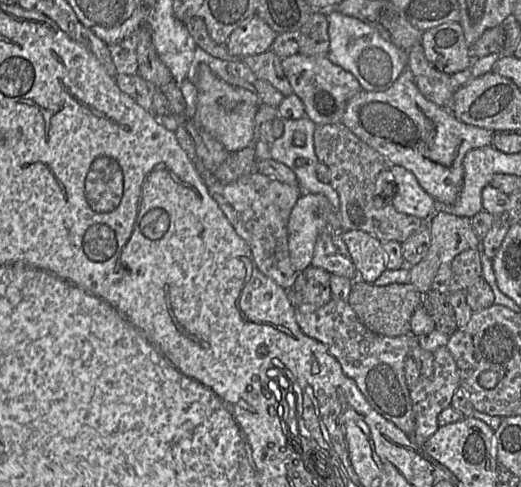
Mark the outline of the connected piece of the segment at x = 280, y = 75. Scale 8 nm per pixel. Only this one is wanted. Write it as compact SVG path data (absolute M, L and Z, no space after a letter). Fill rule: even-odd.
M272 50L239 59L245 61L258 79L269 82L284 96L294 93L281 65L282 59Z

